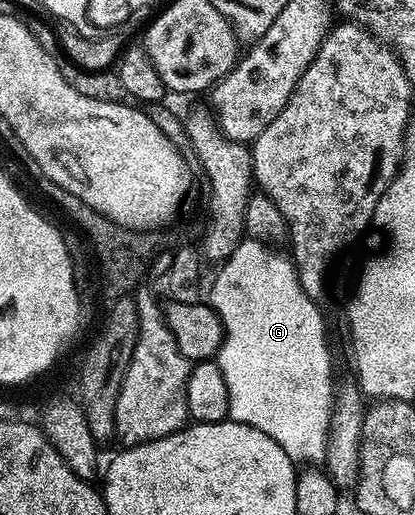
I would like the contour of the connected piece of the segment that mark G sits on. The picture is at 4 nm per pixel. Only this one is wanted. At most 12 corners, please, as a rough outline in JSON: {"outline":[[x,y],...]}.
{"outline":[[245,239],[210,305],[228,416],[328,456],[332,353],[291,256]]}

